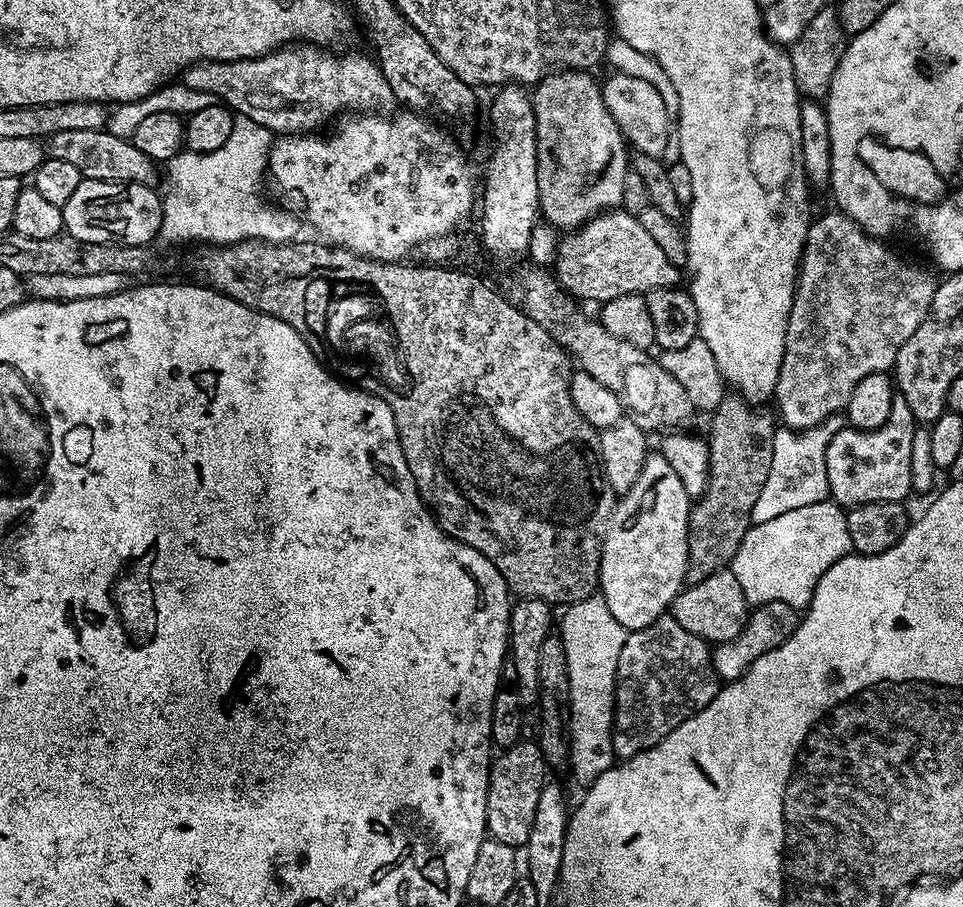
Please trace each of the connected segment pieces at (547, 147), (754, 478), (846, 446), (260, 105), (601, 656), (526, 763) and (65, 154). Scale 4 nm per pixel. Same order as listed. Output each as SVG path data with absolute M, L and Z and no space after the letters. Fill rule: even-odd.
M553 70L531 89L530 99L536 119L540 216L557 230L571 230L602 212L619 209L622 186L630 171L630 148L606 108L598 80L584 70Z
M725 394L716 411L711 413L712 429L709 430L708 436L706 435L706 490L691 505L688 514L688 584L697 584L702 582L702 578L710 578L710 574L727 569L734 554L738 554L738 546L742 546L742 538L746 538L748 529L753 525L754 502L758 502L758 494L762 494L762 486L766 486L766 478L770 478L770 462L774 462L774 434L778 427L773 413L764 411L768 410L748 403L739 394Z
M897 394L890 418L882 427L869 432L861 432L851 426L841 428L834 438L830 438L830 446L826 446L829 497L848 510L864 503L907 501L912 492L910 446L917 427L910 406L906 406L906 398Z
M293 42L252 60L206 60L203 64L191 64L185 68L182 82L190 86L190 90L210 93L217 101L227 104L233 113L258 122L273 134L312 134L323 129L320 127L327 120L335 121L336 112L380 114L397 103L390 82L386 82L379 63L371 55L348 52L345 56L335 56L328 51L332 50L307 42Z
M593 594L582 602L569 604L563 609L564 617L558 620L558 635L566 646L566 662L570 666L570 773L581 786L595 782L607 768L614 763L612 755L612 711L616 708L616 671L618 670L618 654L622 654L622 646L626 642L628 632L610 614L610 606L606 606L604 597Z
M519 740L514 746L503 749L500 757L491 761L488 769L488 797L486 798L486 832L498 842L517 850L523 849L530 838L530 826L534 826L534 809L538 806L538 794L546 783L546 765L539 743Z
M104 128L98 130L62 130L58 134L47 137L46 152L51 158L59 158L62 162L70 162L80 171L81 177L86 180L101 180L115 184L147 184L155 185L157 161L152 160L138 146L132 144L131 139L110 134Z

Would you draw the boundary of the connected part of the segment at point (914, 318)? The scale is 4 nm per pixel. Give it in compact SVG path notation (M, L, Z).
M831 211L825 216L817 215L806 234L796 293L786 326L782 370L778 370L775 411L778 416L780 411L783 427L793 430L813 428L827 416L843 413L850 394L854 394L854 386L858 386L866 374L888 372L895 365L898 350L906 346L906 338L910 338L926 318L938 283L937 277L932 277L926 269L895 256L883 239L862 231L847 214Z

